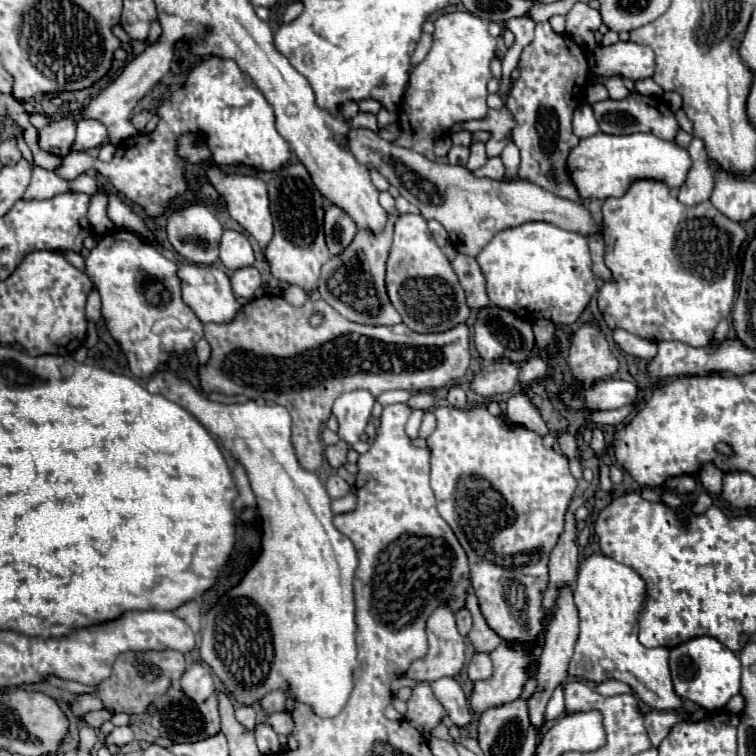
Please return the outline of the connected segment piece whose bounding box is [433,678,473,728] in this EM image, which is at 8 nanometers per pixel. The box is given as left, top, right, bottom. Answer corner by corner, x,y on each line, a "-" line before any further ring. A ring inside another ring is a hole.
439,678
433,682
433,692
449,712
449,718
459,726
469,726
473,722
473,712
469,708
469,702
457,684
455,678

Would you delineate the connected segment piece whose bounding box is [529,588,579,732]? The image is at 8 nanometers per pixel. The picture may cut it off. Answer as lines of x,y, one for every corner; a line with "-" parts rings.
561,588
559,598
557,598
557,608
555,608
555,618
551,618
551,622
547,624
547,630
545,630
545,648
539,658
537,676
535,676
537,688
535,688
533,696
529,698
529,718
531,718
531,724
537,728
537,732
541,732
541,728
545,724
545,706
547,706
555,686
567,678
567,664
569,664
569,658
573,656
573,646
577,642
577,634
579,634
579,620
577,620
577,608
573,604
571,588

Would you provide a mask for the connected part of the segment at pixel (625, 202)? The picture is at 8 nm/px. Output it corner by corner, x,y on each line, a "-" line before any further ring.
633,180
623,196
604,201
603,240
605,264
615,280
605,282
599,290
599,310
609,328
623,328
653,342
679,340
695,348
703,348
713,340
715,326
729,316
735,302
735,276
745,240
745,230
739,222
725,218
711,202
697,206
681,204
671,196
665,182

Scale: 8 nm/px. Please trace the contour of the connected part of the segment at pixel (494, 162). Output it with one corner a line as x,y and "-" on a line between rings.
491,158
487,160
487,164
483,168
479,168
475,172
477,176
487,176
487,178
493,178
493,180
501,180
505,176
505,166
501,162
501,158

